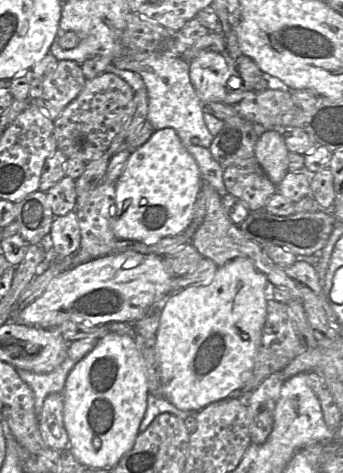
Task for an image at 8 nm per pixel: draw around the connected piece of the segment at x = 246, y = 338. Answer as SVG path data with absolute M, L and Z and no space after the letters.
M237 257L219 266L210 281L204 281L185 287L180 291L172 292L166 298L156 333L156 350L163 396L174 406L183 411L200 411L213 402L227 398L233 391L242 389L245 386L254 368L255 357L260 346L262 330L266 321L267 300L265 298L265 289L267 283L267 277L255 267L251 259Z

